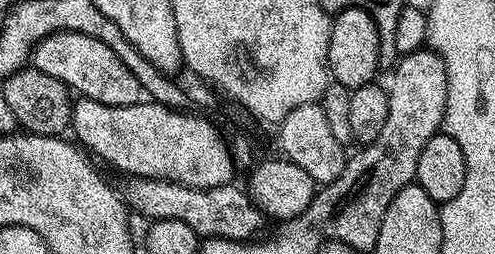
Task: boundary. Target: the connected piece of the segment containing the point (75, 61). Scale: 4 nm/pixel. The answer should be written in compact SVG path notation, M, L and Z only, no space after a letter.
M52 33L34 46L30 61L38 71L46 71L46 75L54 75L54 79L65 81L68 88L80 97L89 97L114 107L141 104L142 90L138 79L130 75L130 67L126 67L126 63L122 63L122 59L118 59L106 43L90 39L90 35Z

